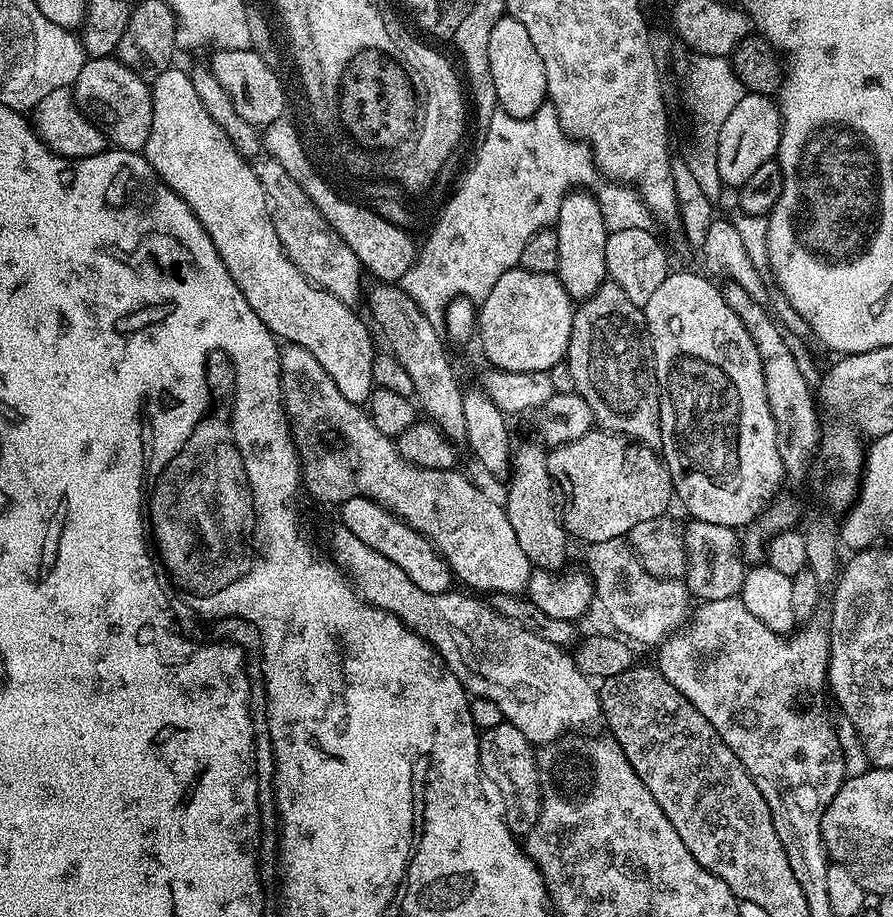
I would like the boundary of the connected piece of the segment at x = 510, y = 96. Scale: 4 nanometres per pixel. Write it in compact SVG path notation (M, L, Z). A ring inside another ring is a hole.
M510 15L501 16L498 22L494 22L494 30L490 30L490 46L488 47L488 57L490 58L490 78L494 82L494 94L499 111L510 114L510 118L530 118L548 100L548 87L546 86L546 66L542 66L542 58L538 55L538 50L534 50L534 41L530 39L530 34L526 31L526 26L518 22Z

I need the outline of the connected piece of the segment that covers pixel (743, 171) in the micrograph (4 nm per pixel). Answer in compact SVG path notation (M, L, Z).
M757 92L745 94L742 102L730 110L718 134L718 174L722 182L729 189L739 190L763 164L776 160L776 151L783 138L779 103Z

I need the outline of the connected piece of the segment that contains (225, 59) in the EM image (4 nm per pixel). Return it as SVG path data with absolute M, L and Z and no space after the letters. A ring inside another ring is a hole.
M221 48L213 53L210 67L214 78L218 78L218 82L222 82L226 94L230 94L238 114L242 114L242 118L246 118L246 122L257 126L267 126L285 115L285 86L277 69L265 57L259 56L252 48L246 50Z

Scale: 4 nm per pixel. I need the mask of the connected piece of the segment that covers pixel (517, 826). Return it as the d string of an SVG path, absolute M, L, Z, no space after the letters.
M510 723L490 726L479 733L480 745L478 746L478 758L486 778L498 786L498 794L502 794L504 803L504 817L506 826L512 831L512 835L517 838L527 837L530 830L534 830L534 822L538 822L540 813L540 781L542 779L542 769L538 763L538 752L532 743L518 730L518 726Z

